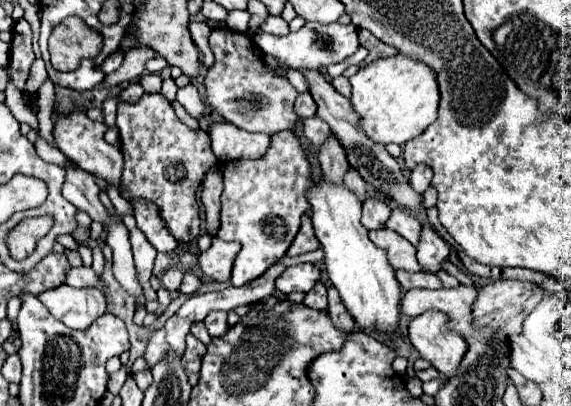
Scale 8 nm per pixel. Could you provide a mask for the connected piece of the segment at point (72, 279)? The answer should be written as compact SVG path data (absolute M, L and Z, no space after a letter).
M78 267L78 269L70 269L68 271L68 279L66 283L70 287L96 287L104 293L106 301L108 301L108 293L106 293L106 283L94 273L92 267Z

